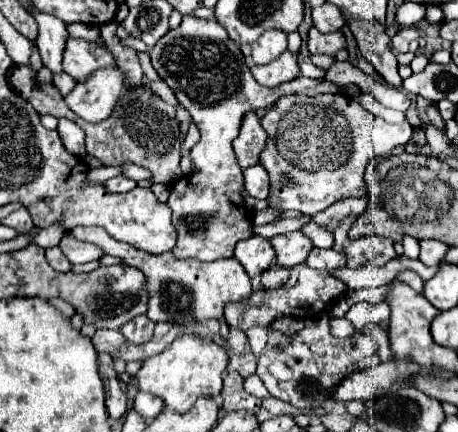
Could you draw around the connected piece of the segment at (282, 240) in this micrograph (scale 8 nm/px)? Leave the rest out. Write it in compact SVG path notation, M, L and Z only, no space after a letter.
M286 232L274 236L272 246L276 250L276 260L284 268L294 268L296 264L304 262L308 252L312 250L312 242L304 236L304 232Z

